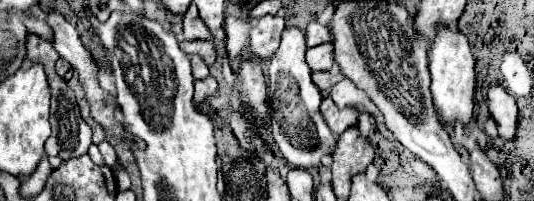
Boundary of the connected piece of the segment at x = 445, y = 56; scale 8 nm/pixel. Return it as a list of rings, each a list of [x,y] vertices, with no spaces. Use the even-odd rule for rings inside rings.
[[[440,24],[436,38],[430,40],[428,46],[428,68],[432,76],[432,98],[434,106],[440,112],[440,116],[454,124],[456,120],[462,124],[468,124],[472,120],[474,110],[474,86],[476,86],[476,72],[474,72],[474,58],[470,54],[470,46],[466,36],[458,30],[456,24]]]

